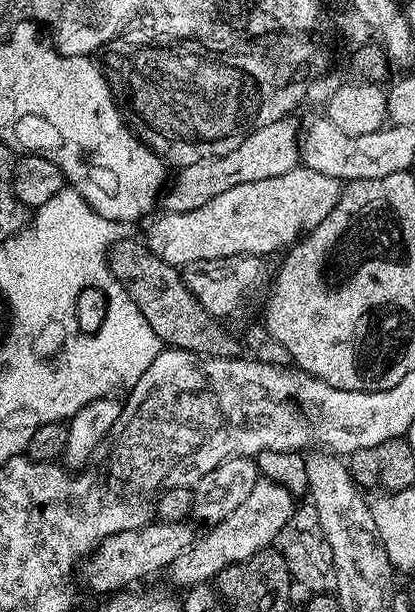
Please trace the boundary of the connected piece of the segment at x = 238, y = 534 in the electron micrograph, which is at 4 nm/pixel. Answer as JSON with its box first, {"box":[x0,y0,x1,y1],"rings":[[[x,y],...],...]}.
{"box":[166,479,298,587],"rings":[[[257,479],[250,495],[226,519],[207,530],[205,537],[200,536],[182,555],[178,555],[166,568],[166,575],[176,585],[191,587],[211,582],[226,567],[250,559],[258,551],[269,548],[287,527],[292,512],[298,508],[291,493],[278,483]]]}

